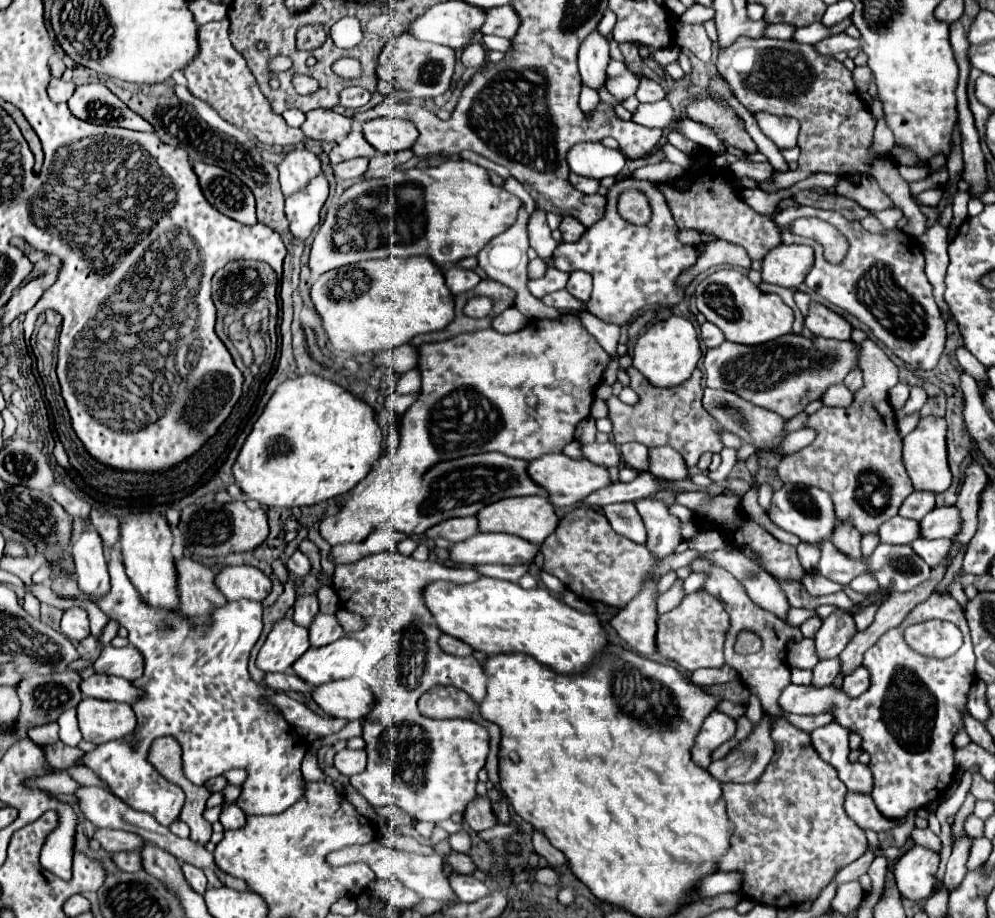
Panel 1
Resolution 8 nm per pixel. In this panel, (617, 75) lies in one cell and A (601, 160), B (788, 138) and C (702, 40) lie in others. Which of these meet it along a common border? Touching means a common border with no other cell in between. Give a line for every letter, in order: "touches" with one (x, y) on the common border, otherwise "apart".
A: apart
B: apart
C: apart

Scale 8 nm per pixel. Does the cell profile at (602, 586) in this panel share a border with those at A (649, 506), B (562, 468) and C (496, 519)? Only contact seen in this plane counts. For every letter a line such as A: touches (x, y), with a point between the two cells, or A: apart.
A: touches (649, 553)
B: touches (574, 506)
C: touches (550, 533)

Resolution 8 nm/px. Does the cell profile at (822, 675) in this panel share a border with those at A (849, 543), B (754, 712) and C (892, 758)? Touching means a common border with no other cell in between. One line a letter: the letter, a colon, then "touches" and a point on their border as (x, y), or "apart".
A: apart
B: apart
C: touches (821, 685)

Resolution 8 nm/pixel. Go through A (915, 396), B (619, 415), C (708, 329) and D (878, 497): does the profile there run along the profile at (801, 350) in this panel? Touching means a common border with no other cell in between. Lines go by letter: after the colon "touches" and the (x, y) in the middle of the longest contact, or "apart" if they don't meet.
A: apart
B: touches (703, 378)
C: touches (717, 346)
D: touches (858, 354)

